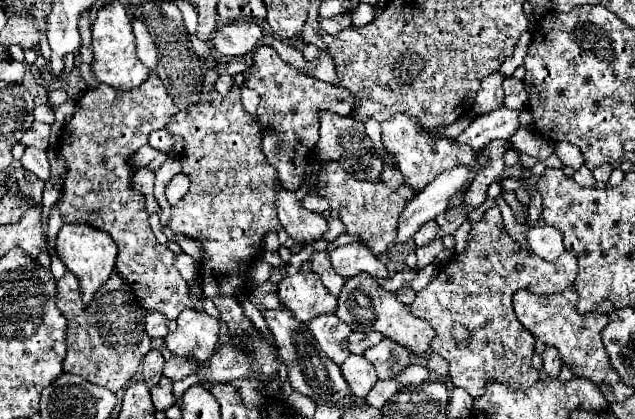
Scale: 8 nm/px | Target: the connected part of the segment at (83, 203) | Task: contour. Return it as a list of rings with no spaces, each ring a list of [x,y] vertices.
[[[155,72],[149,74],[149,78],[133,88],[133,92],[117,92],[117,88],[109,88],[107,84],[101,84],[97,88],[87,90],[83,98],[75,102],[75,114],[73,118],[63,126],[61,130],[61,142],[59,142],[59,154],[67,162],[67,176],[63,180],[63,192],[59,200],[59,210],[61,218],[65,224],[75,224],[75,222],[85,222],[95,228],[101,228],[111,234],[115,240],[119,254],[117,254],[117,272],[131,284],[135,296],[139,298],[139,304],[145,310],[159,310],[167,318],[175,320],[179,316],[179,310],[185,310],[193,306],[187,290],[187,282],[181,278],[179,270],[175,268],[175,254],[157,242],[147,218],[145,210],[145,196],[137,192],[131,186],[131,178],[135,174],[135,168],[131,164],[131,156],[137,148],[149,142],[149,134],[157,128],[165,128],[169,118],[177,114],[177,106],[167,94],[167,88],[159,80]]]

